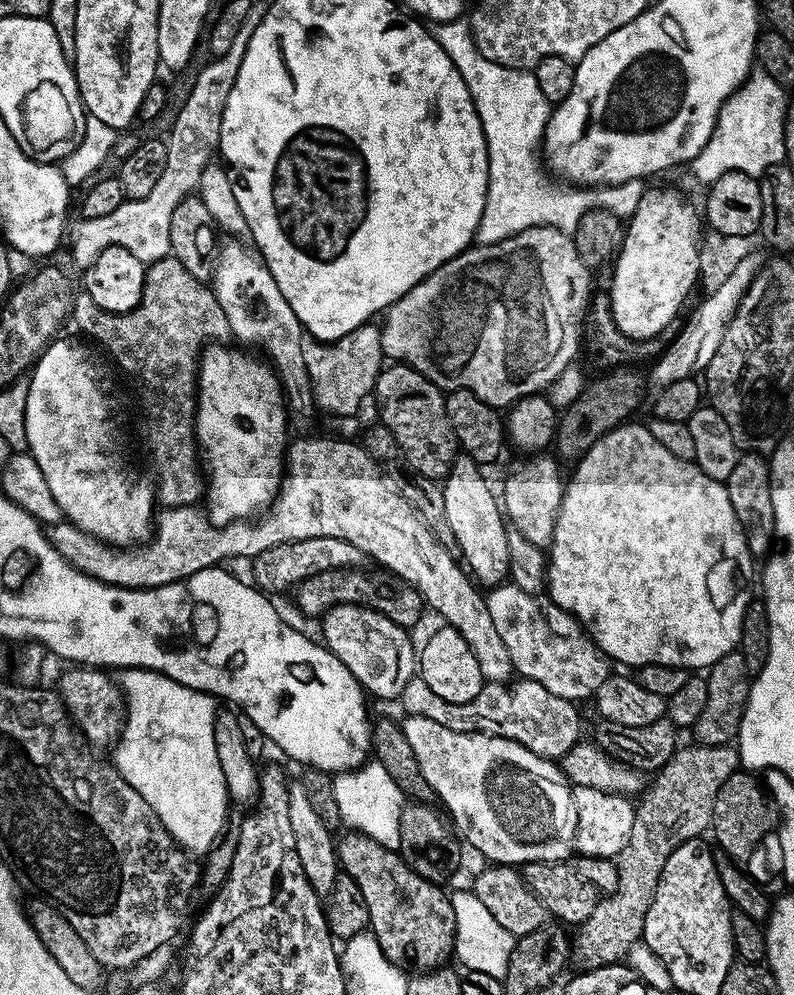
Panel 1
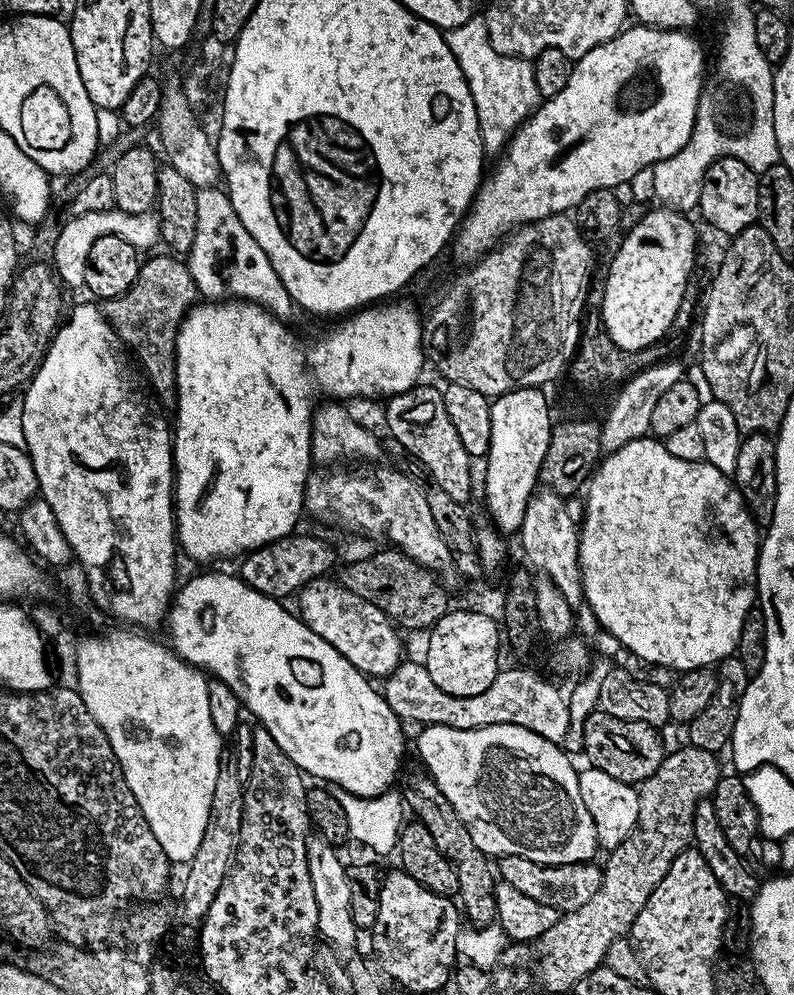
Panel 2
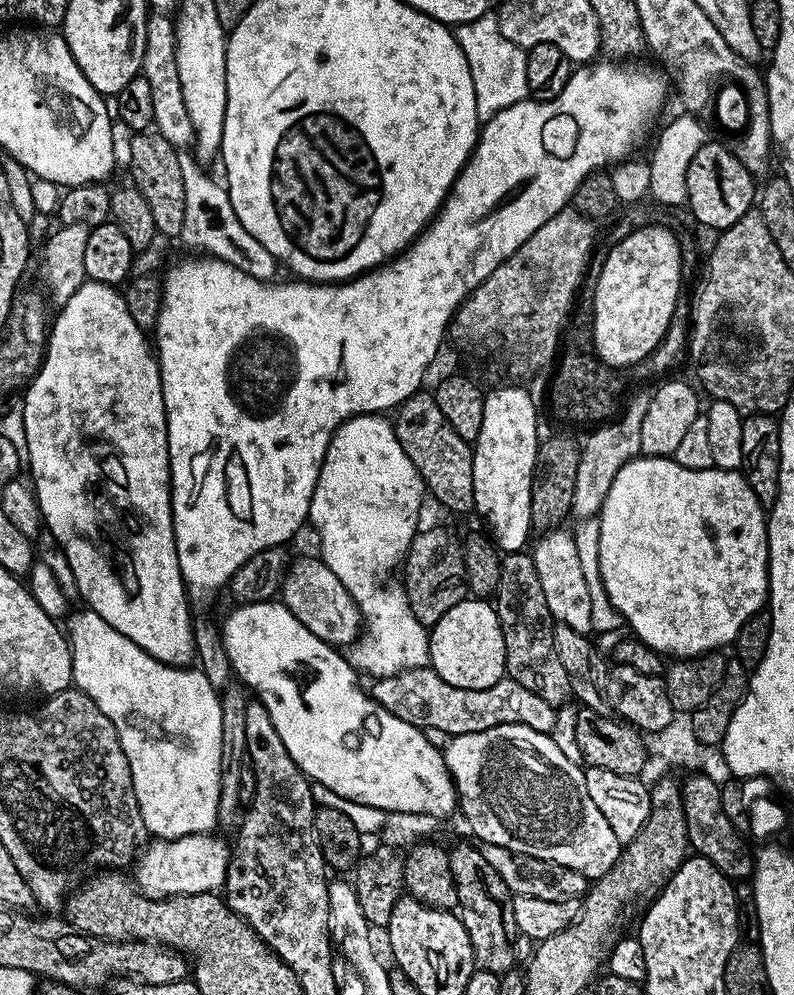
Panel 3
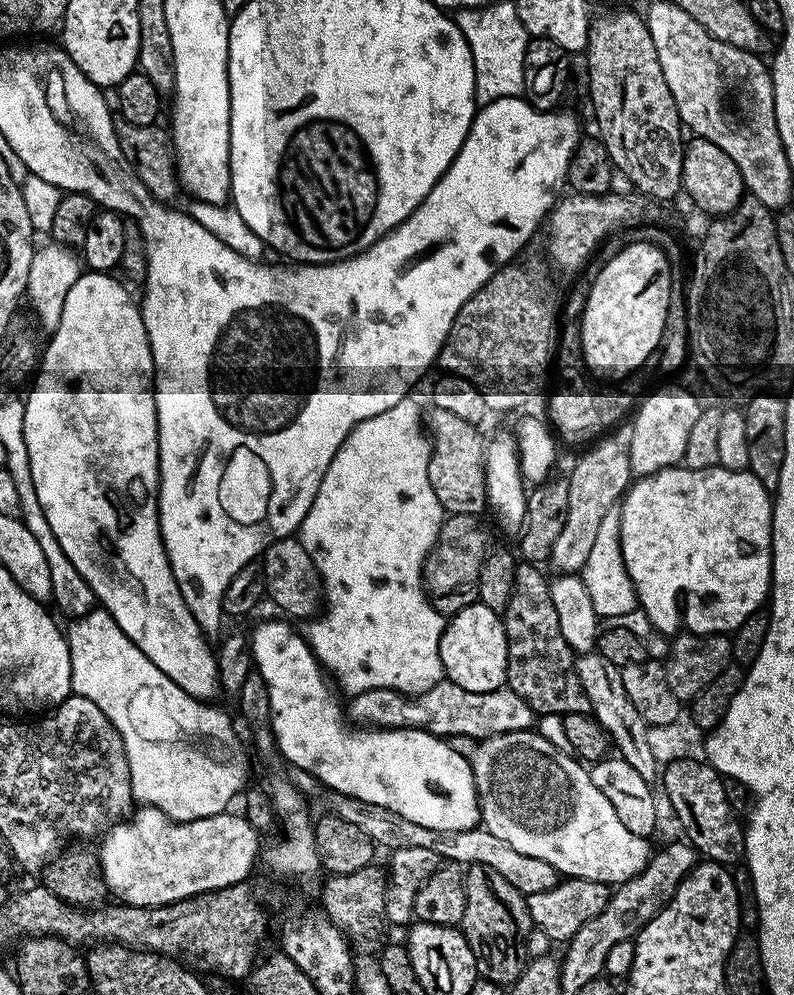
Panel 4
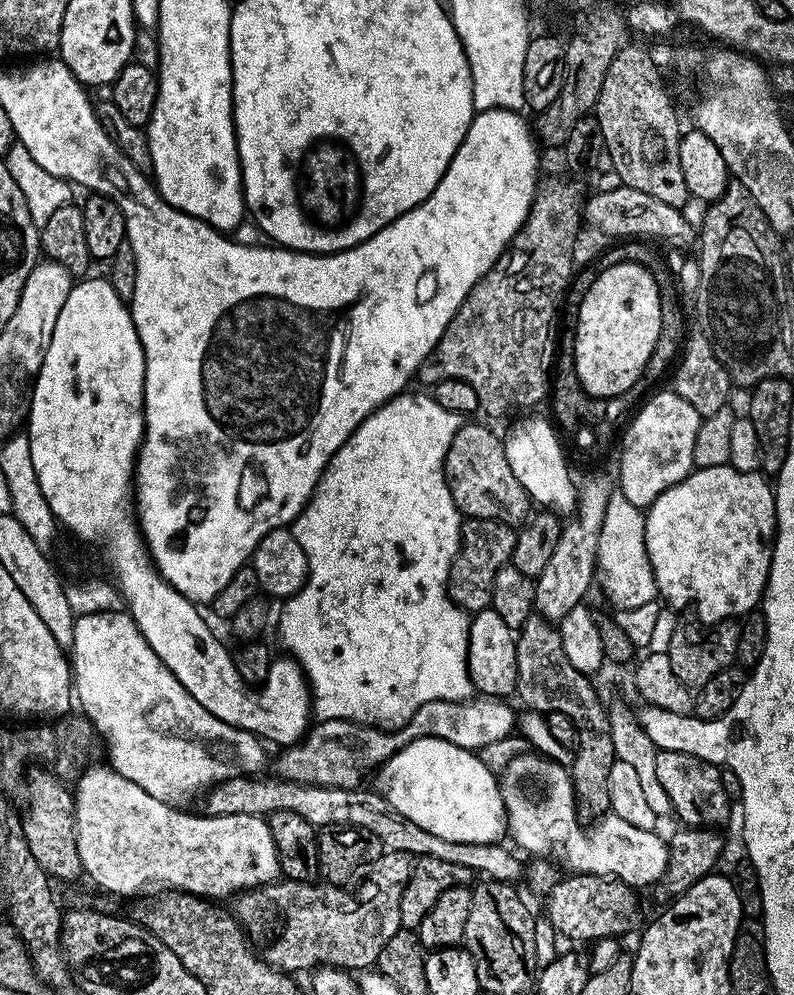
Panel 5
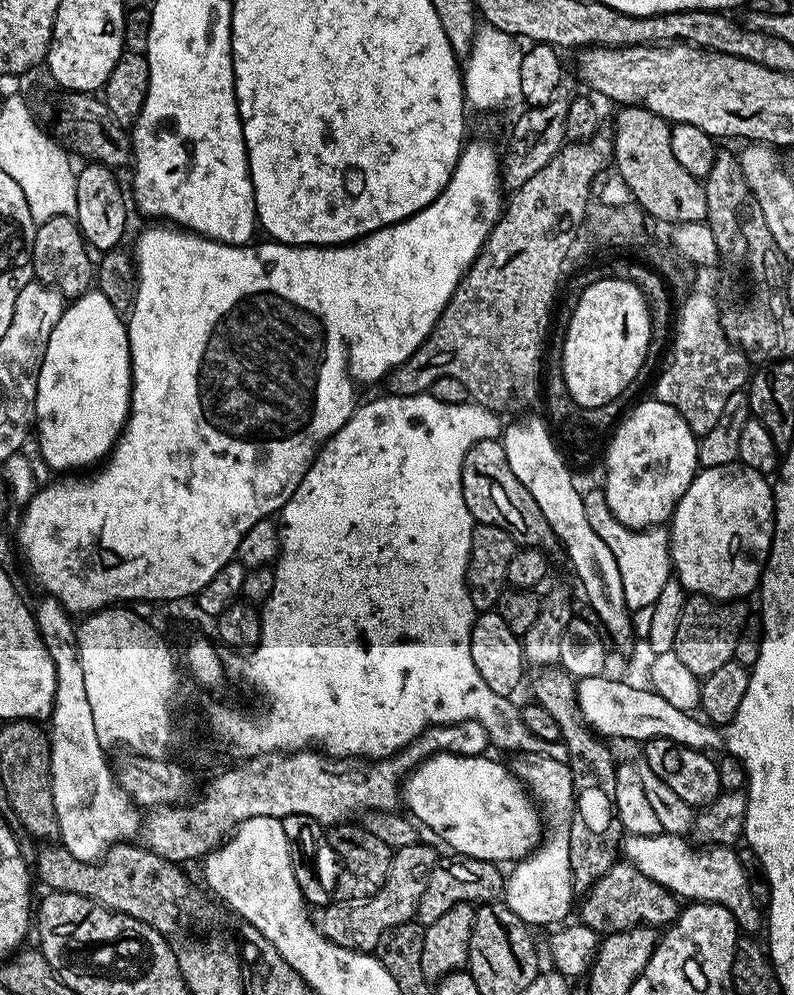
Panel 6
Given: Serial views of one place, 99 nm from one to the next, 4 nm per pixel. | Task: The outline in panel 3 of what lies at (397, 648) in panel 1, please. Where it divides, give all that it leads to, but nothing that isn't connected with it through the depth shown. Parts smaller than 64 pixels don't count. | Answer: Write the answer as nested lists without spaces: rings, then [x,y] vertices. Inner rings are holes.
[[[300,556],[297,560],[295,557],[289,563],[280,584],[279,599],[288,607],[290,614],[294,614],[294,618],[298,618],[298,622],[310,630],[310,634],[333,646],[351,645],[362,628],[360,606],[354,602],[354,598],[350,598],[346,586],[338,582],[338,574],[334,574],[324,560],[312,556]]]

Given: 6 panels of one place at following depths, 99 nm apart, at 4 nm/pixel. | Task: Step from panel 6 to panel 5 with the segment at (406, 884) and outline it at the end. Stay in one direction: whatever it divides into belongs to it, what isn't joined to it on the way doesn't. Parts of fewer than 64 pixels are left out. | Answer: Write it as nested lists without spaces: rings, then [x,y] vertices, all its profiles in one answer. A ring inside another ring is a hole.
[[[385,851],[383,856],[376,859],[376,863],[371,868],[367,869],[366,877],[368,881],[361,886],[356,892],[356,900],[350,893],[339,884],[330,884],[327,882],[309,882],[306,880],[289,880],[287,878],[277,879],[270,884],[262,884],[259,888],[247,889],[246,896],[252,900],[260,900],[260,908],[255,908],[254,905],[248,904],[244,908],[244,916],[242,915],[242,924],[249,933],[264,931],[272,941],[265,946],[262,951],[263,959],[271,968],[279,968],[281,972],[296,974],[299,968],[312,968],[315,964],[337,964],[340,968],[364,968],[360,970],[368,970],[373,967],[375,960],[379,961],[382,957],[382,946],[386,946],[386,942],[390,942],[390,938],[394,938],[394,934],[401,931],[402,925],[400,922],[400,903],[402,902],[402,890],[406,886],[406,882],[412,873],[413,857],[406,852],[390,852]]]

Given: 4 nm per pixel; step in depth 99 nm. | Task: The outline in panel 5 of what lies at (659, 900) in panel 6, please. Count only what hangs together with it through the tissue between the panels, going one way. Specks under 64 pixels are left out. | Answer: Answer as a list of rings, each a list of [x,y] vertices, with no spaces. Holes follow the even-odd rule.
[[[568,874],[565,880],[564,877],[557,879],[555,886],[546,893],[548,920],[554,931],[572,940],[595,942],[608,936],[624,938],[627,932],[635,933],[641,927],[640,904],[636,896],[637,889],[612,876]]]

